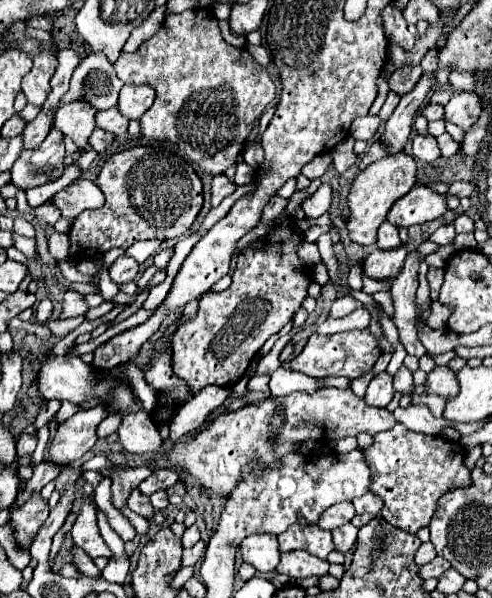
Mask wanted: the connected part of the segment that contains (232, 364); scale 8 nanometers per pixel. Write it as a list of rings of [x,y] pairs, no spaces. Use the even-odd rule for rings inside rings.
[[[293,219],[285,221],[285,229],[275,225],[263,241],[257,241],[265,243],[265,249],[241,253],[231,287],[221,293],[205,293],[199,299],[197,315],[177,329],[173,337],[173,373],[187,383],[191,393],[207,385],[235,385],[267,337],[279,333],[301,307],[311,275],[295,255],[303,235]]]

